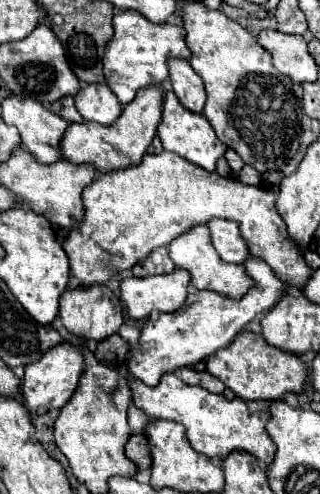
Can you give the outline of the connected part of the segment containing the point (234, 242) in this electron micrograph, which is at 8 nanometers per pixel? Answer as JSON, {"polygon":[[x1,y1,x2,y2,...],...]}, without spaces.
{"polygon":[[210,220,208,222,212,244,224,262,242,264,250,252,246,240,240,236,240,228,232,220]]}

